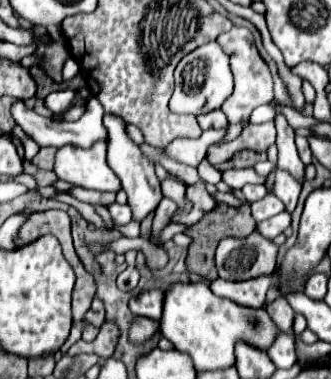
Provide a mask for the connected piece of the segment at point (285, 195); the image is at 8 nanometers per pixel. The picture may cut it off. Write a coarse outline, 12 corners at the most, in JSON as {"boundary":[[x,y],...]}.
{"boundary":[[277,169],[275,195],[289,213],[295,209],[299,181]]}

